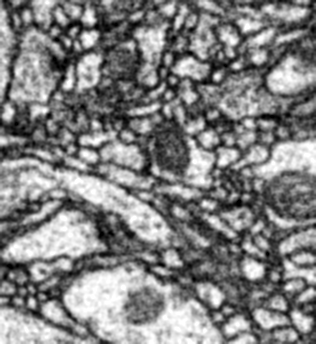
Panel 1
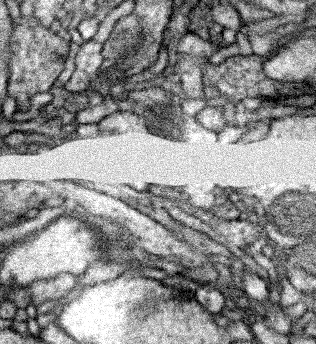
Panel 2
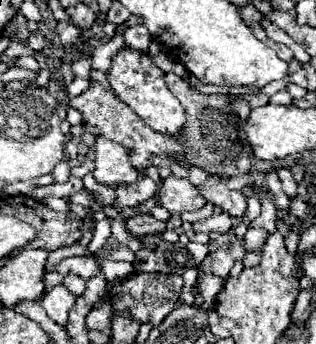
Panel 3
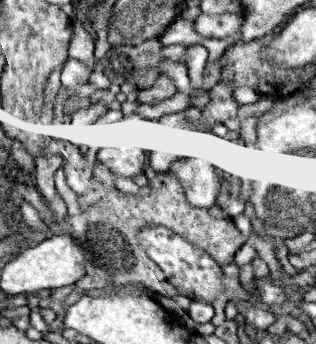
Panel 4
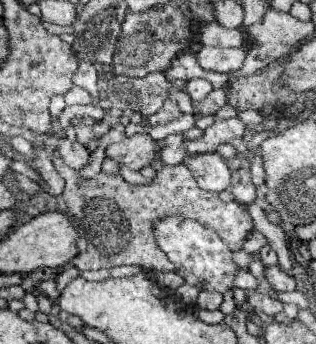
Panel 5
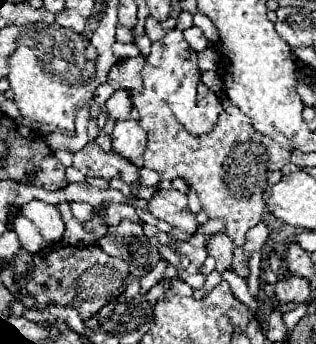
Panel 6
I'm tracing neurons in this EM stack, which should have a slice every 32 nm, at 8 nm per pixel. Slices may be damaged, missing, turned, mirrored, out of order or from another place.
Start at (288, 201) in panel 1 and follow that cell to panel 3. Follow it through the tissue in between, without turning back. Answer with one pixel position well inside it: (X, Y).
(16, 138)

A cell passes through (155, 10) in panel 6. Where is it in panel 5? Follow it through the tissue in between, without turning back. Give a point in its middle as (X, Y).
(259, 302)

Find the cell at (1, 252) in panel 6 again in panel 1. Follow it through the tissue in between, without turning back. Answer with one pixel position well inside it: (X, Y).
(227, 34)

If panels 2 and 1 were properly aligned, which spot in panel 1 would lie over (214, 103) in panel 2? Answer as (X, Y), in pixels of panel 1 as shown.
(214, 123)

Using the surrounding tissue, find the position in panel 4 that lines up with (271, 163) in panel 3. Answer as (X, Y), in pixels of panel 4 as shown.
(53, 233)

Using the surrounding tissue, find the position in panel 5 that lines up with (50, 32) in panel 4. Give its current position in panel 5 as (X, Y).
(52, 63)

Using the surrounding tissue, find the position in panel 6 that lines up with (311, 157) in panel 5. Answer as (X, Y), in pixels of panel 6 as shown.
(46, 85)

